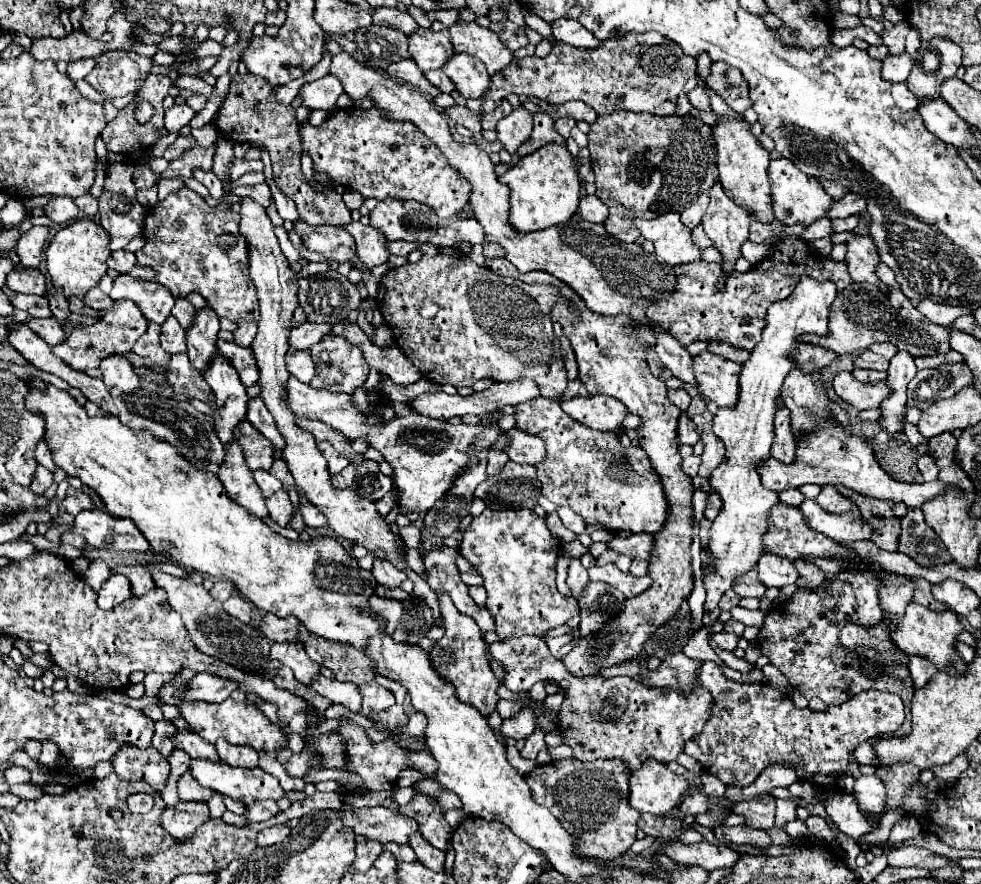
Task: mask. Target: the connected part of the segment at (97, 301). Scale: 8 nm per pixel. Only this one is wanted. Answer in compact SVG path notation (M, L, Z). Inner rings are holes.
M98 287L90 289L86 293L86 299L82 299L82 301L84 301L84 305L88 305L92 309L110 309L114 305L114 301L108 295L104 295Z

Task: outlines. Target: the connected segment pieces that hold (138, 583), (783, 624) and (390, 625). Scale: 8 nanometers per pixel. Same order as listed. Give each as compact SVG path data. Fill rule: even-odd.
M122 565L122 567L112 567L110 573L122 573L124 577L128 577L130 585L132 585L132 593L136 597L142 597L144 593L148 593L150 589L154 589L154 581L150 577L150 573L144 571L142 565Z
M842 571L834 577L830 585L822 583L814 591L796 591L790 601L776 603L772 607L758 633L758 645L762 653L770 659L770 663L776 665L782 671L782 675L790 681L790 685L798 689L806 699L818 697L826 705L840 705L860 691L868 691L872 687L878 691L890 691L900 695L906 707L906 721L894 735L904 737L912 731L910 701L914 695L910 671L902 663L908 655L904 651L896 651L894 663L885 664L884 671L876 679L866 679L860 671L858 658L852 657L838 643L840 629L846 625L846 621L874 625L882 619L882 611L878 607L878 587L880 579L874 577L874 573Z
M376 595L374 599L370 599L370 611L384 621L384 631L392 635L396 625L398 625L398 621L400 621L400 617L402 617L404 607L402 607L400 601Z

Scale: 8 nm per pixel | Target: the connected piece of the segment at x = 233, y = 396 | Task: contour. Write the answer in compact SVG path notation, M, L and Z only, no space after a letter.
M214 355L214 361L208 365L204 379L210 385L216 403L216 413L212 415L214 431L226 447L238 441L238 425L242 419L246 419L248 395L230 361L218 355Z

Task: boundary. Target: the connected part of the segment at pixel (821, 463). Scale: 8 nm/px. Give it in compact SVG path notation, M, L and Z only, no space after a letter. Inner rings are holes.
M792 369L782 385L782 397L786 401L786 407L790 409L790 417L792 417L792 431L806 431L806 437L800 441L798 445L798 453L796 453L796 461L792 465L780 465L778 461L774 461L772 457L762 461L762 465L758 465L758 473L760 473L760 481L766 489L770 491L784 491L784 489L792 489L792 487L800 487L806 483L814 483L814 485L844 485L860 495L868 495L868 497L876 497L876 499L888 499L894 503L906 503L906 507L922 507L924 501L950 491L954 487L944 485L940 481L930 481L930 483L898 483L892 477L888 477L884 473L884 469L876 463L874 453L870 449L870 445L856 437L856 435L846 435L844 429L840 425L836 425L830 417L828 405L830 405L830 397L826 393L826 389L822 387L822 375L814 373L814 375L804 375L798 369Z

